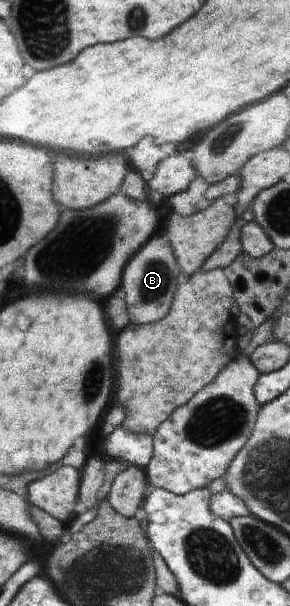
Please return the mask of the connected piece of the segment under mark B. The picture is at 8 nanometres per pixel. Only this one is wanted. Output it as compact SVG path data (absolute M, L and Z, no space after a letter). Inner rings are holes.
M161 231L143 245L138 256L127 265L123 276L124 301L130 313L130 325L154 324L167 317L173 307L175 291L179 287L177 279L180 274L181 269L177 265L173 247L167 241L166 233Z

